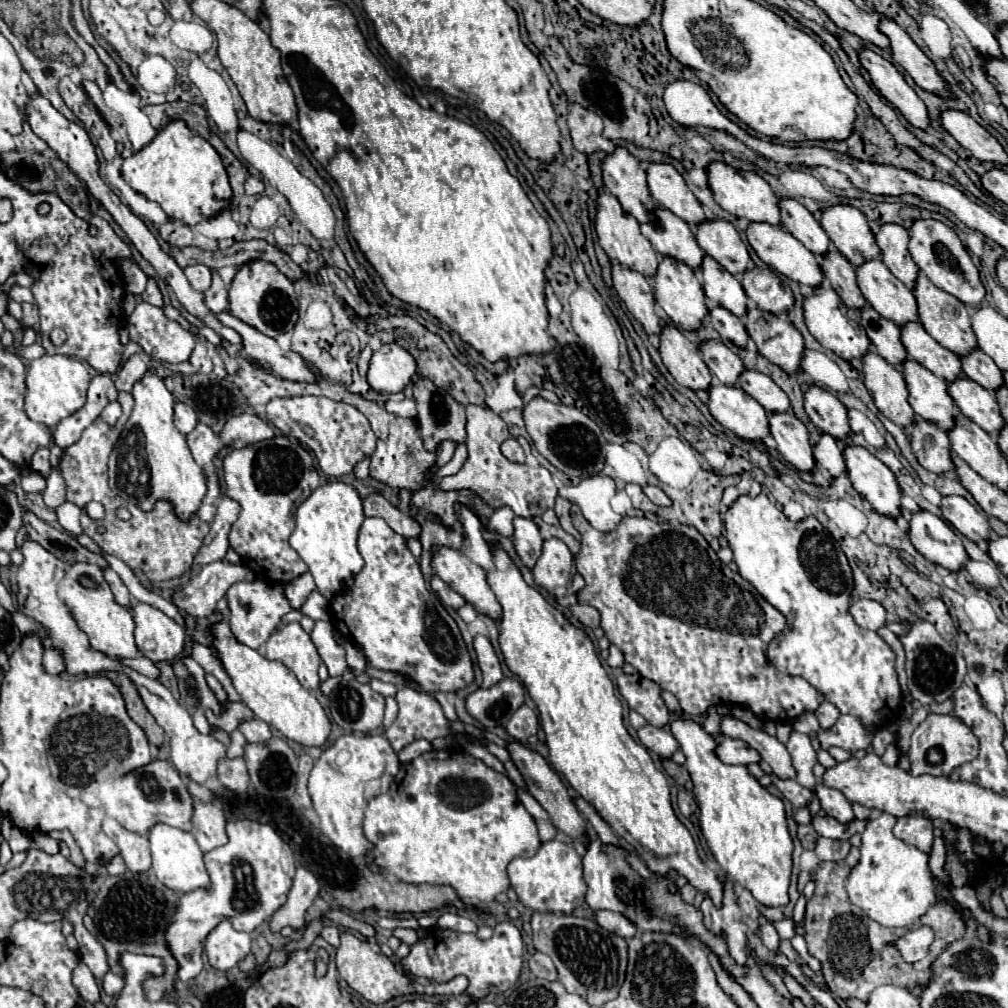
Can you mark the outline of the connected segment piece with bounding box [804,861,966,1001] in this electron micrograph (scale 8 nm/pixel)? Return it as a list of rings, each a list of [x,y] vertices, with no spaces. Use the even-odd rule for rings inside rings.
[[[822,861],[816,869],[814,895],[806,905],[804,939],[808,943],[810,955],[822,963],[824,983],[830,993],[842,1001],[848,1001],[852,997],[868,1001],[870,993],[878,985],[894,983],[898,987],[908,989],[916,985],[926,985],[926,981],[930,981],[930,965],[934,963],[934,957],[938,957],[938,953],[942,953],[948,943],[952,943],[954,939],[962,939],[966,933],[966,925],[956,913],[956,909],[944,903],[938,903],[928,909],[928,913],[922,917],[922,923],[934,929],[936,939],[926,959],[908,965],[906,961],[902,961],[898,949],[894,949],[894,941],[902,937],[902,929],[886,929],[866,917],[862,909],[850,903],[848,893],[844,889],[844,879],[848,877],[848,873],[850,867],[844,861]]]

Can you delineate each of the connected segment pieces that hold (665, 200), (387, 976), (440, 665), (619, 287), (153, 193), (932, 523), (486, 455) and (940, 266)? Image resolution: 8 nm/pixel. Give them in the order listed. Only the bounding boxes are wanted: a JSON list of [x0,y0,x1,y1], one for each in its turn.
[[648,163,706,225],[336,931,468,1003],[330,517,474,695],[612,265,660,333],[122,119,232,225],[908,509,968,571],[440,405,558,517],[908,219,984,307]]

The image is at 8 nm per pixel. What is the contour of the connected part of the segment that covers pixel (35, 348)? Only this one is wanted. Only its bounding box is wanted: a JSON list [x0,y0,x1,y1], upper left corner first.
[13,336,45,360]

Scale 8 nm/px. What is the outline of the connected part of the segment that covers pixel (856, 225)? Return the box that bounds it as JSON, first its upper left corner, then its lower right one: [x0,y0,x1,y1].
[820,203,880,265]

